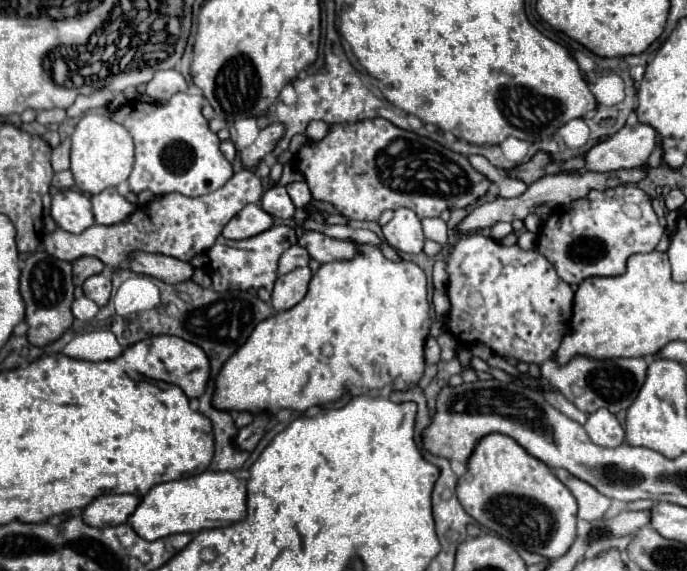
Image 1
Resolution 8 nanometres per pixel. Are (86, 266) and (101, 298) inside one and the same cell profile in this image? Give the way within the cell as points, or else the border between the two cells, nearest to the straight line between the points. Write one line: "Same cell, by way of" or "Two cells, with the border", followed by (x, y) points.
Two cells, with the border (82, 286), (82, 284), (89, 277), (91, 277), (91, 275), (96, 275), (97, 273), (105, 273)

